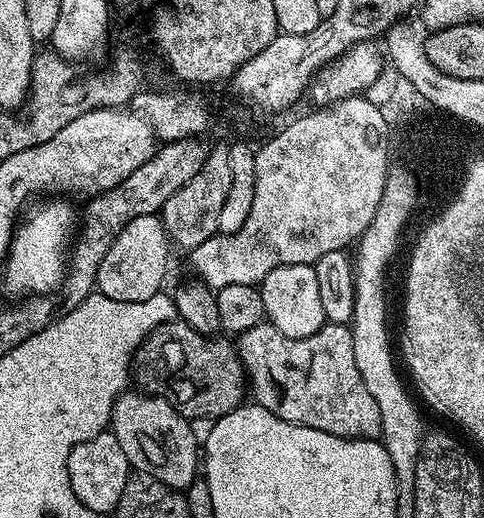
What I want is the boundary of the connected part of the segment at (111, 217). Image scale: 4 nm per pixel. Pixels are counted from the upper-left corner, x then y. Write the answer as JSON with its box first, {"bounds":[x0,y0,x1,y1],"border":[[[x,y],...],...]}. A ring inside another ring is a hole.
{"bounds":[63,137,211,308],"border":[[[197,137],[166,142],[158,148],[151,161],[143,161],[143,165],[139,165],[139,169],[135,169],[127,181],[119,181],[115,189],[94,195],[88,200],[90,203],[85,209],[85,215],[83,211],[79,223],[79,238],[72,244],[67,259],[67,274],[63,284],[66,308],[77,307],[87,296],[94,294],[99,265],[121,230],[135,221],[135,217],[160,213],[167,201],[182,190],[191,177],[199,173],[211,148],[209,143],[201,142],[205,141]]]}

